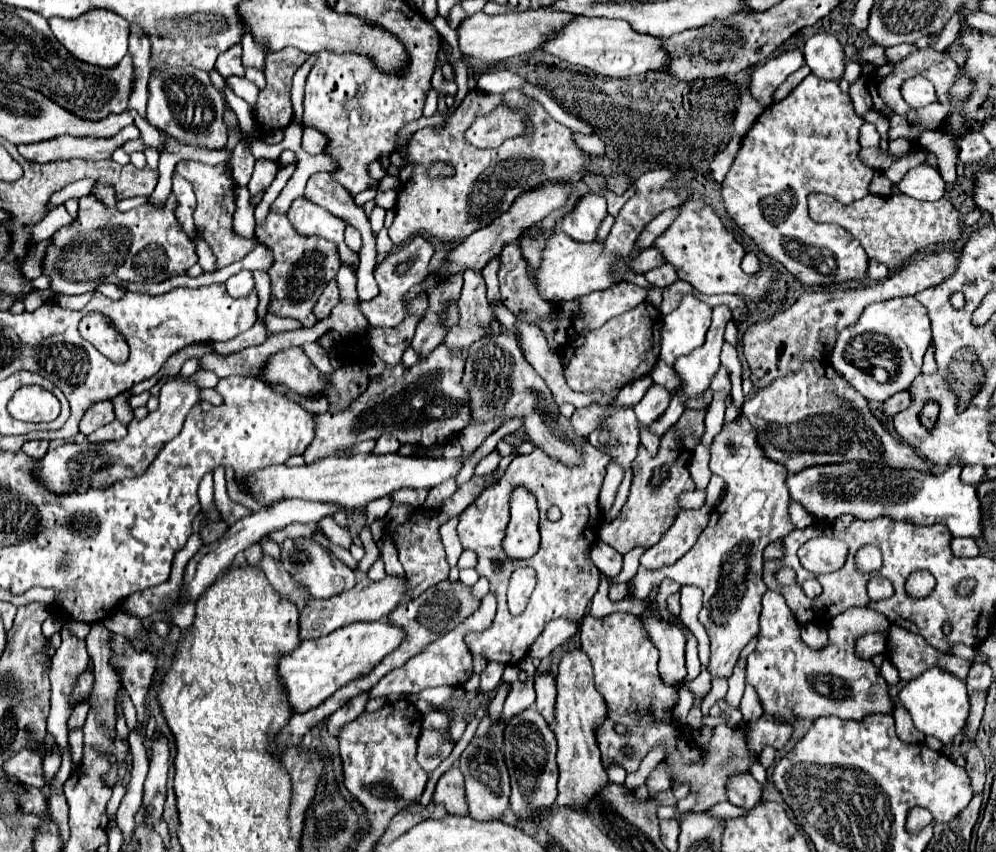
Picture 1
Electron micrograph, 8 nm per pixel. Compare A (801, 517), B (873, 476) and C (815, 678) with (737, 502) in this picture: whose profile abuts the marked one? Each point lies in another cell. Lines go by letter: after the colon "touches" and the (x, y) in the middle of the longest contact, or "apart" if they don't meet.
A: touches (789, 515)
B: touches (787, 487)
C: touches (760, 612)

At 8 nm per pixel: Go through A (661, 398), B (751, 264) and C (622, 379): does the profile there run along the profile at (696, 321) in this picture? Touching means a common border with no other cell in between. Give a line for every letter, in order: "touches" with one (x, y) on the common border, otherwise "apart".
A: apart
B: apart
C: touches (659, 338)

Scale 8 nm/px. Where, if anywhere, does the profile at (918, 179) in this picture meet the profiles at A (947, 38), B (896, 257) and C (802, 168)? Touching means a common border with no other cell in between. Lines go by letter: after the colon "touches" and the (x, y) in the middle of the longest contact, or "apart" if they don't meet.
A: apart
B: touches (921, 199)
C: apart

